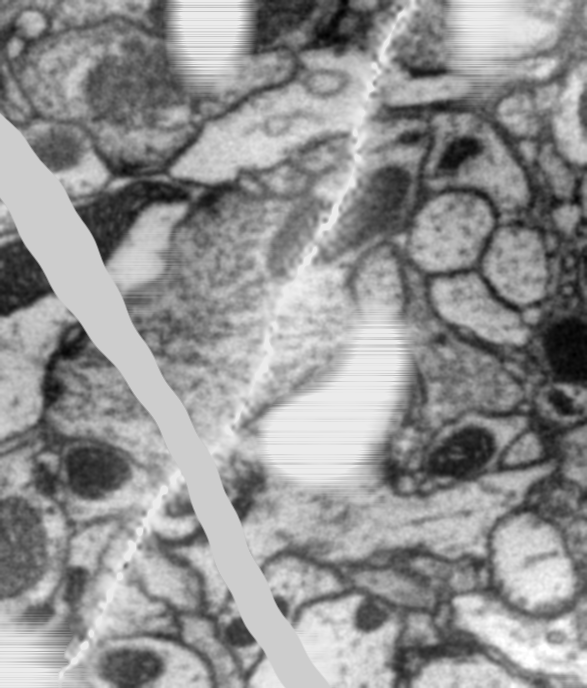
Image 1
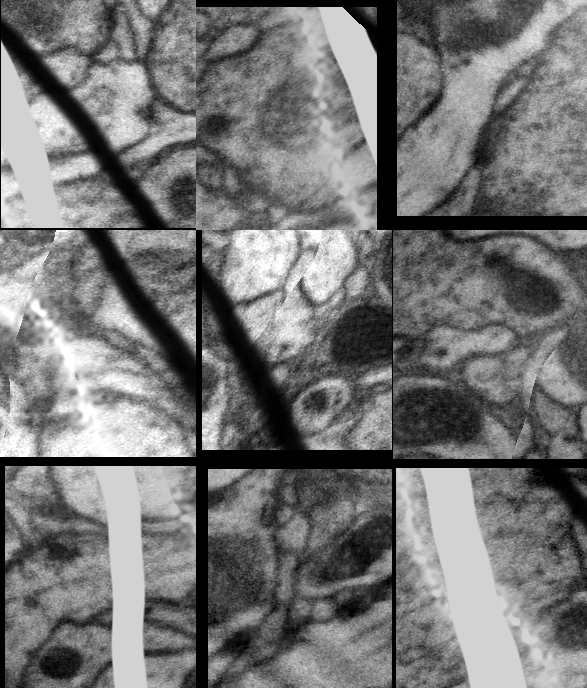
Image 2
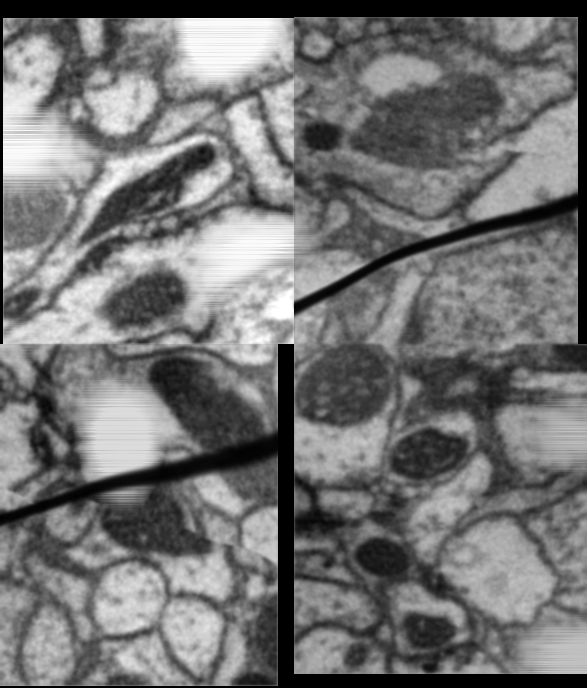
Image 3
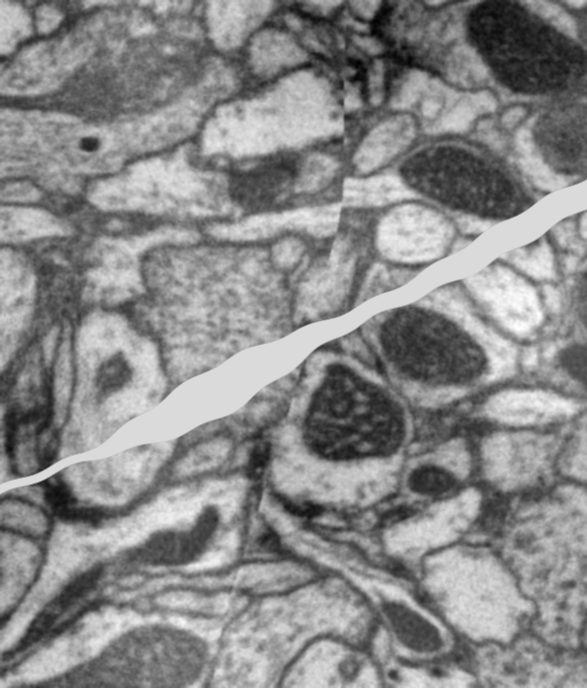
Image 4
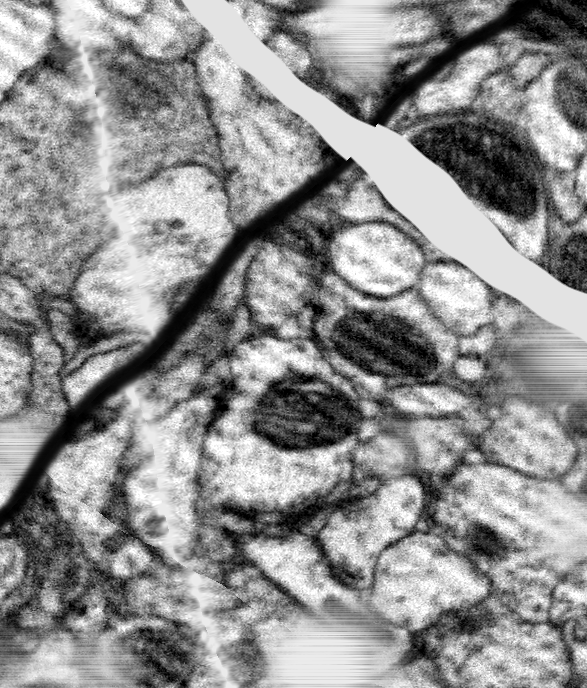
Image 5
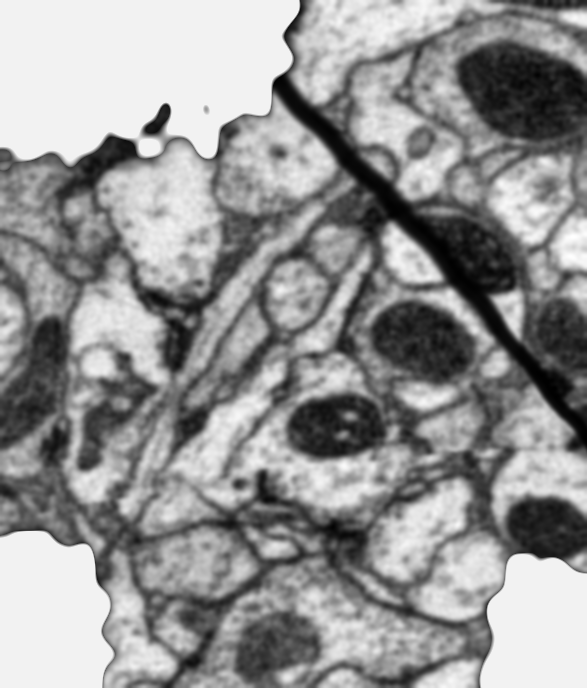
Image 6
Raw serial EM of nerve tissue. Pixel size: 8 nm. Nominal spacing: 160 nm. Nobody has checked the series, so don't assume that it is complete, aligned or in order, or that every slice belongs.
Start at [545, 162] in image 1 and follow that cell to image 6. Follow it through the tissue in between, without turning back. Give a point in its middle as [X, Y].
[538, 272]

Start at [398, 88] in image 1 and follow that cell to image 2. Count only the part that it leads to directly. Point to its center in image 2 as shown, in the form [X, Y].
[174, 127]

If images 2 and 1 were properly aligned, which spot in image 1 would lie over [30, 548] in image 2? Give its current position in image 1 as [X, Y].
[241, 504]

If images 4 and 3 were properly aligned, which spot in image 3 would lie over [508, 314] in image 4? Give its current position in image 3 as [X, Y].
[191, 655]

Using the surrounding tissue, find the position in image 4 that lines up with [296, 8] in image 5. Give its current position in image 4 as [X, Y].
[295, 11]

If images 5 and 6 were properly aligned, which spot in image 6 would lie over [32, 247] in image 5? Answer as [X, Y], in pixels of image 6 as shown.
[41, 194]

